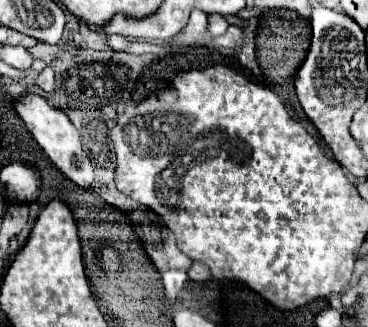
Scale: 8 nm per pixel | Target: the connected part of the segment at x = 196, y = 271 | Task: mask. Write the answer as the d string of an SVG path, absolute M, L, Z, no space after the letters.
M194 261L188 271L188 277L192 281L206 281L210 277L210 269L206 269L206 265L202 261Z

